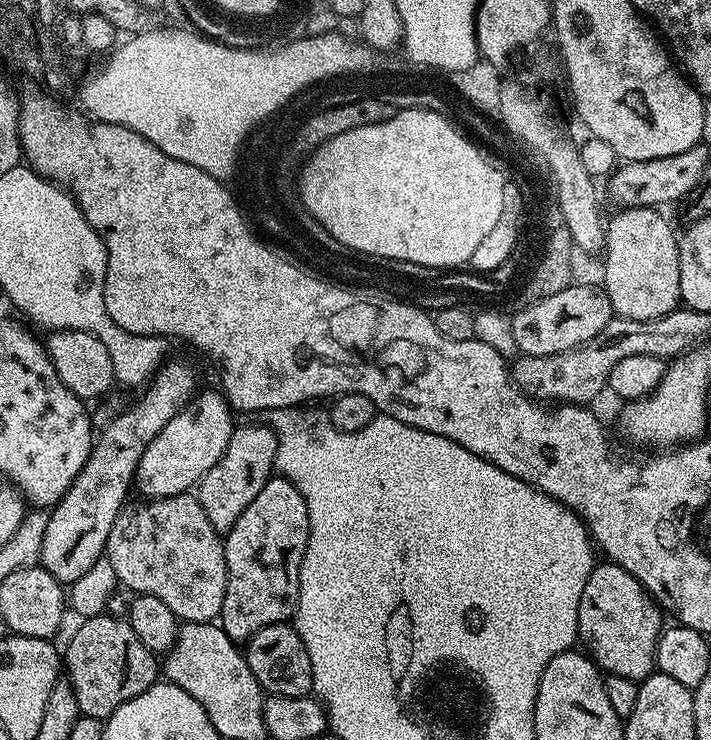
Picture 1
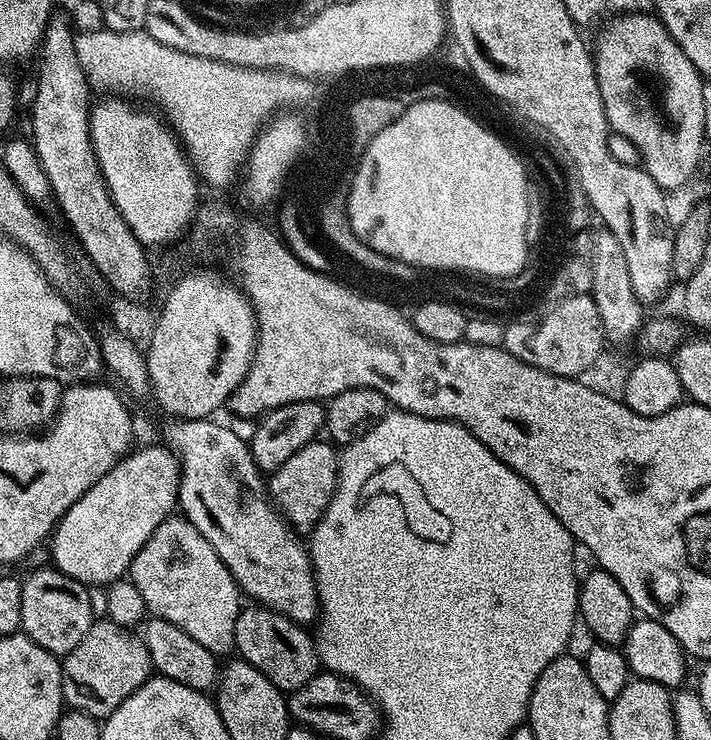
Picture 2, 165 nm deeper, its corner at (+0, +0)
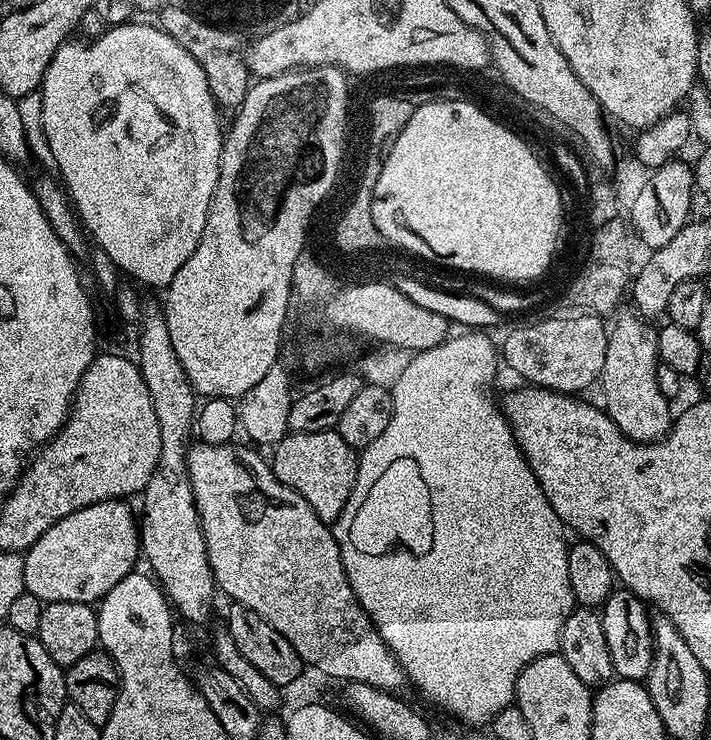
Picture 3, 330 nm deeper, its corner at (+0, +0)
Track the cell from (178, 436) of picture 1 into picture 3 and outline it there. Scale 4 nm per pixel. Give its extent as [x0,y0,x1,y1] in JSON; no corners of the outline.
[23,499,141,605]

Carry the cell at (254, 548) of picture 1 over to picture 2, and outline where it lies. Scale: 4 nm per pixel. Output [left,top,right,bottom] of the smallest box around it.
[266,442,338,534]

